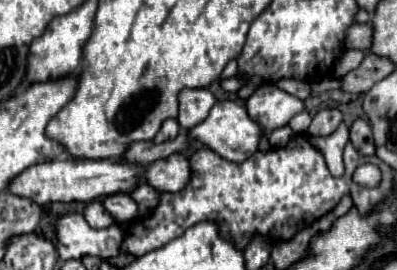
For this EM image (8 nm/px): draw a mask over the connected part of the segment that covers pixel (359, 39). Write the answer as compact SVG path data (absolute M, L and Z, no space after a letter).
M359 23L353 25L347 31L345 45L349 49L361 49L361 51L371 49L371 45L373 45L373 27L371 25L359 25Z

